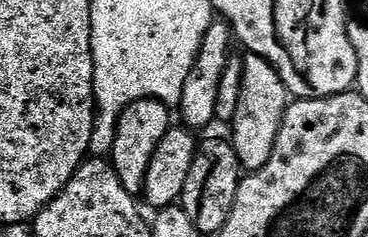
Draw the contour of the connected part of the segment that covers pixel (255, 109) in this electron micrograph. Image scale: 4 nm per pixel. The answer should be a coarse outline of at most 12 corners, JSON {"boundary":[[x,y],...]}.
{"boundary":[[263,60],[241,67],[233,121],[240,165],[265,164],[285,107],[277,74]]}

